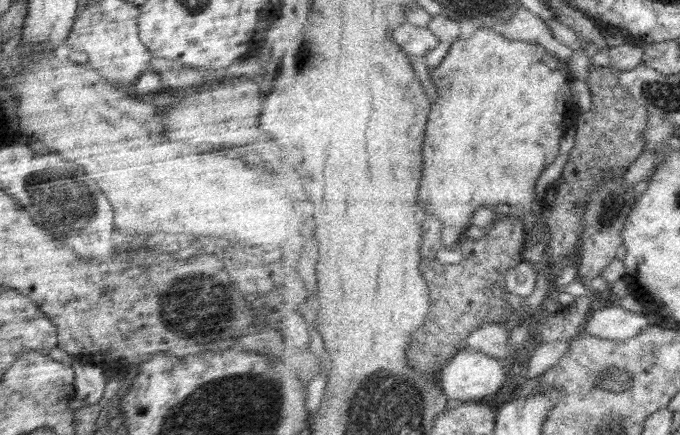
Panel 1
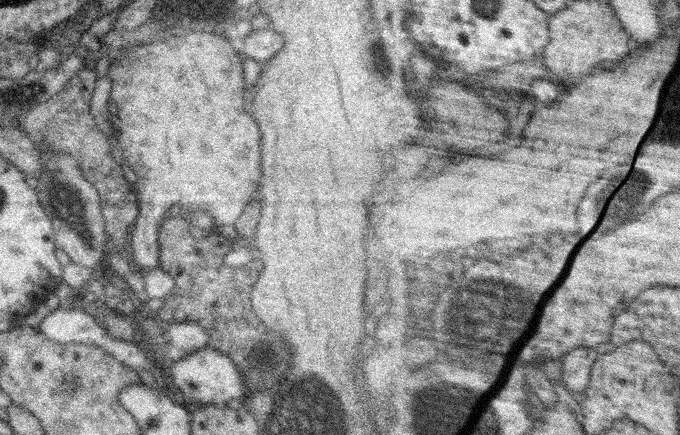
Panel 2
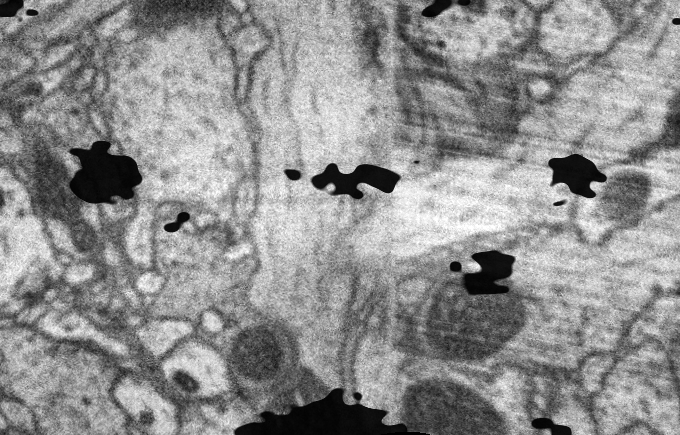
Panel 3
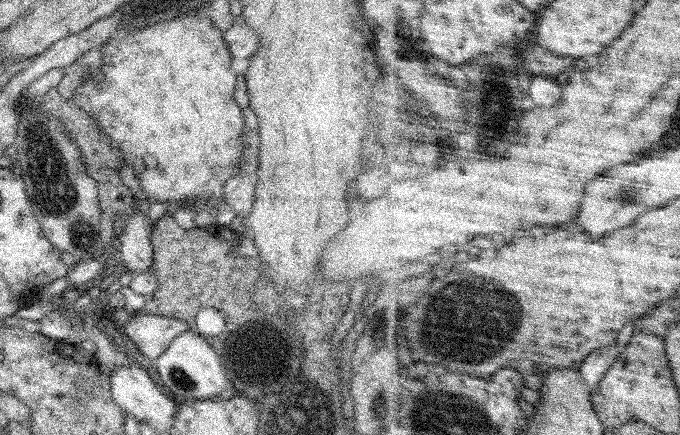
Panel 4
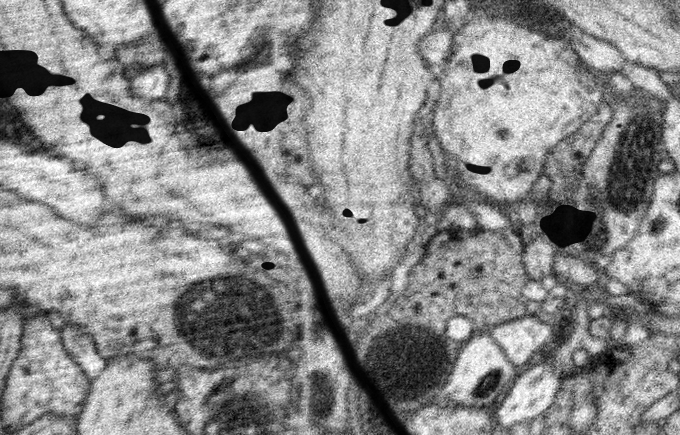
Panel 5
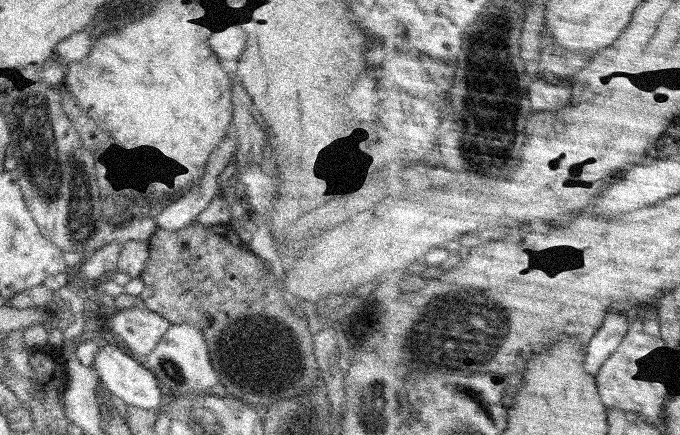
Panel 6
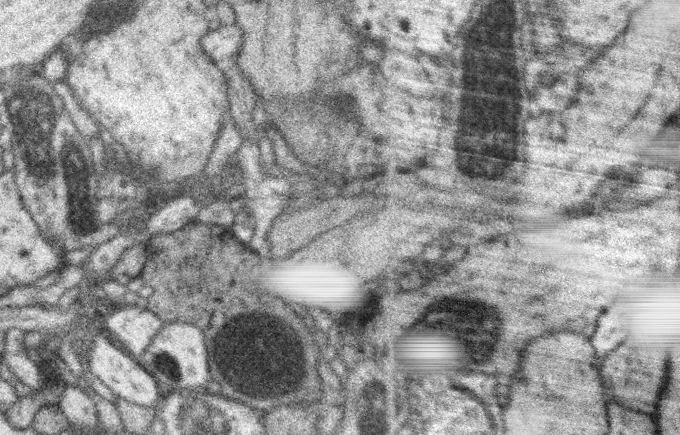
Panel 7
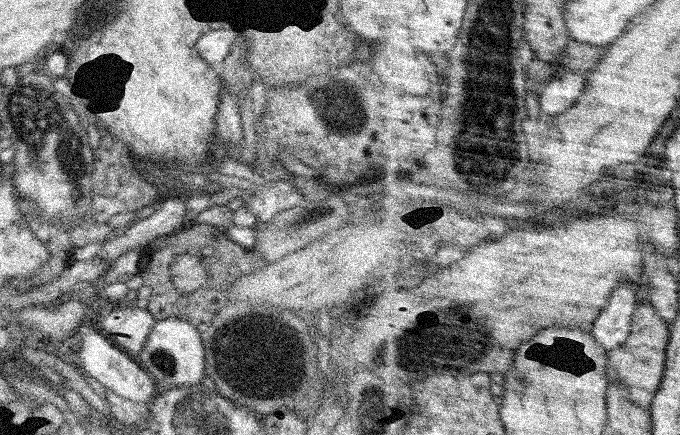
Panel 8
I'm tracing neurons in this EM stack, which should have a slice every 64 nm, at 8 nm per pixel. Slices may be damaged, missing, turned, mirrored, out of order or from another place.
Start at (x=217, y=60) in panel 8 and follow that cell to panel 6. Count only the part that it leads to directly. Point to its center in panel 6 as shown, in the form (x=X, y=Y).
(x=228, y=42)

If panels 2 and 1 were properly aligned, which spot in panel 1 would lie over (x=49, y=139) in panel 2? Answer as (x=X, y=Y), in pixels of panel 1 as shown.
(x=632, y=138)

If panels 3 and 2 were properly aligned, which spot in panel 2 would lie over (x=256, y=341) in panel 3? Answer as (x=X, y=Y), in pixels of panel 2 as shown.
(x=262, y=345)

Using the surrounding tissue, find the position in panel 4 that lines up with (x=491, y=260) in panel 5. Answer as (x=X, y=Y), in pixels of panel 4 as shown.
(x=180, y=255)

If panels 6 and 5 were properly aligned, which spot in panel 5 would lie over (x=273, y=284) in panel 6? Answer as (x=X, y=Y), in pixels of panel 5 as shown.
(x=393, y=292)

